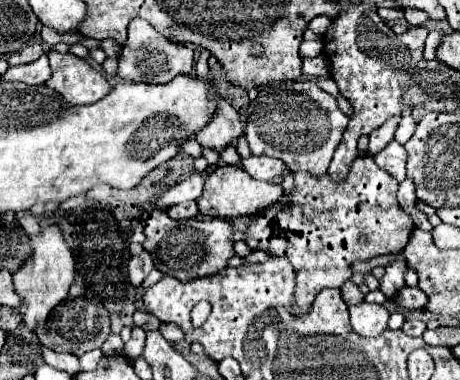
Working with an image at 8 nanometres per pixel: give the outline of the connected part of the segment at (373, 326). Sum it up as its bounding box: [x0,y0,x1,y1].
[349,303,389,337]

